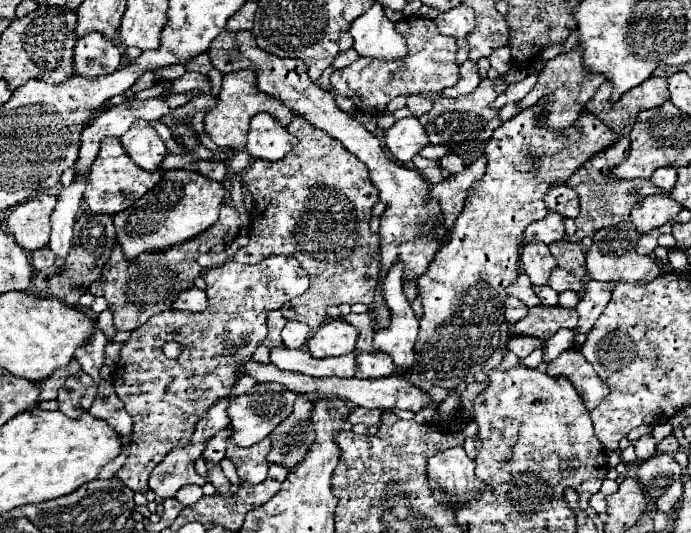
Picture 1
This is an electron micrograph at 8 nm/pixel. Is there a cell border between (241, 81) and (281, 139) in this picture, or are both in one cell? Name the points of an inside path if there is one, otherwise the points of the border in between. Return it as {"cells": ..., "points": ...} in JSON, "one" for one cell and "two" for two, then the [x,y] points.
{"cells":"two","points":[[245,150],[249,124],[256,113],[269,113],[280,125],[286,127]]}

